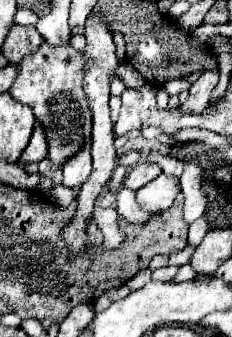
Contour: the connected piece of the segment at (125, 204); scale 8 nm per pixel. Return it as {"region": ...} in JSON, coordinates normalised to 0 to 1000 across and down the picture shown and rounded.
{"region":[[[530,558],[513,576],[504,576],[504,629],[565,665],[616,665],[616,659],[642,659],[651,635],[608,623],[582,599],[582,576],[547,558]]]}

